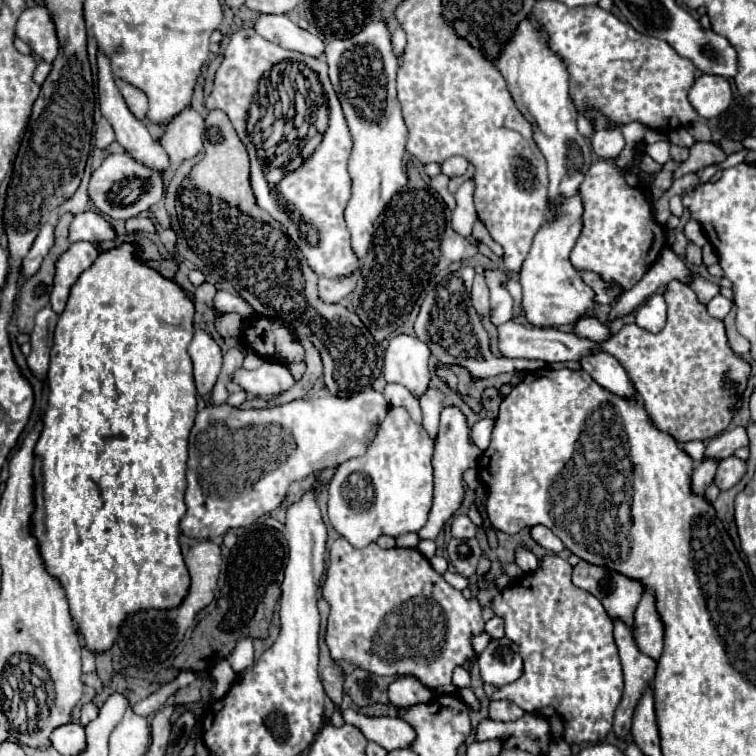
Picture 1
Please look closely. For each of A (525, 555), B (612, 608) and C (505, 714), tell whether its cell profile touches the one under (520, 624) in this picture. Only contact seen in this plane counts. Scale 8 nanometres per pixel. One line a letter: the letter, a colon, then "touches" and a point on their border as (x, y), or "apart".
A: touches (533, 568)
B: touches (592, 596)
C: touches (511, 701)

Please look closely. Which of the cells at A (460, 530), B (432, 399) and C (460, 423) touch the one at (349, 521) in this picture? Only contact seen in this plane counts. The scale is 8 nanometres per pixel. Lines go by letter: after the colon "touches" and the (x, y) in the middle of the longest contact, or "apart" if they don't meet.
A: apart
B: touches (427, 432)
C: touches (433, 487)

